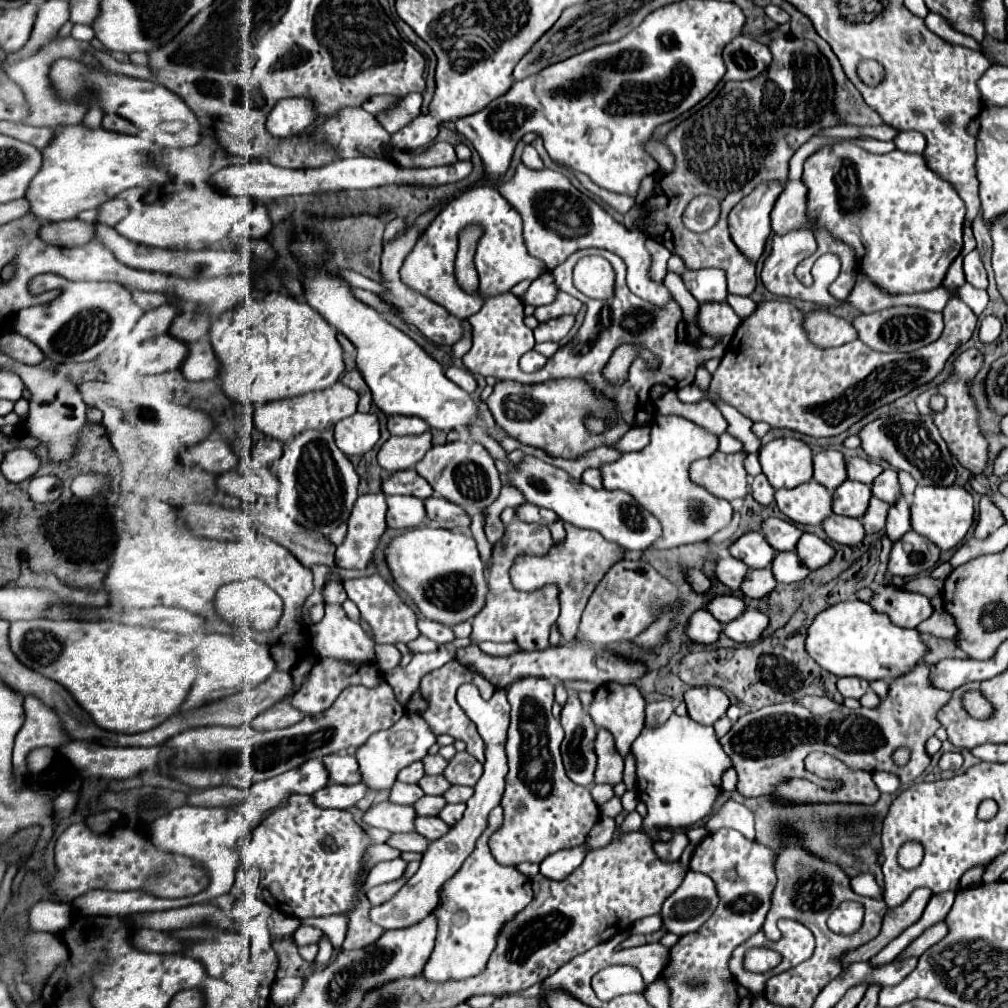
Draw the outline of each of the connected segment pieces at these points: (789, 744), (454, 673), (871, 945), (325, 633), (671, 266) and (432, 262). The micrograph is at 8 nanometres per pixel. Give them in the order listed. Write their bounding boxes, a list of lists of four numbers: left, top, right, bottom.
[[720,666,952,796],[420,660,494,762],[842,888,932,964],[310,604,374,660],[668,256,726,302],[400,186,546,320]]

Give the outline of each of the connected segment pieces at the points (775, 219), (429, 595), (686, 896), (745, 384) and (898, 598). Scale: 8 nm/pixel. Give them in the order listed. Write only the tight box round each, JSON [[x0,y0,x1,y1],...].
[[772,180,810,234],[386,526,488,626],[662,870,720,936],[708,298,976,436],[870,584,934,628]]

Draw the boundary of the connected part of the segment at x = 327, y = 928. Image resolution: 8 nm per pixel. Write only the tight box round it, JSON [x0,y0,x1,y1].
[301,914,348,948]

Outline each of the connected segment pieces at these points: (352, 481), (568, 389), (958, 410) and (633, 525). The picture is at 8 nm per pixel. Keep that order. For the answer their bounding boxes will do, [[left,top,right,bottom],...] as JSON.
[[254,382,360,536],[488,380,628,460],[916,348,988,480],[500,454,662,550]]

